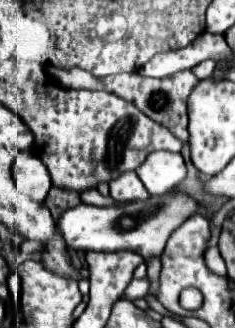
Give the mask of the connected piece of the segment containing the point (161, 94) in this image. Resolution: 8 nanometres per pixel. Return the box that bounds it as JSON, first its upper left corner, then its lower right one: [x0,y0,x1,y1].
[50,68,200,142]

